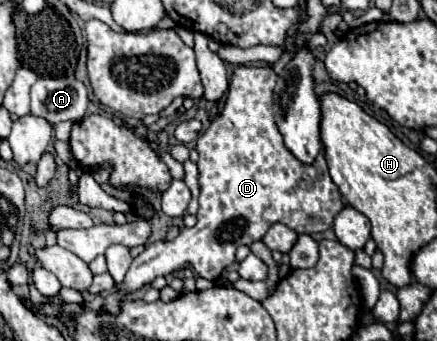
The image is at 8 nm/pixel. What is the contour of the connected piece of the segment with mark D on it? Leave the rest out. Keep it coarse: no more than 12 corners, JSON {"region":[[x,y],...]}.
{"region":[[239,66],[197,140],[197,224],[147,244],[101,306],[193,266],[217,280],[281,222],[333,226],[325,156],[295,160],[277,74]]}

